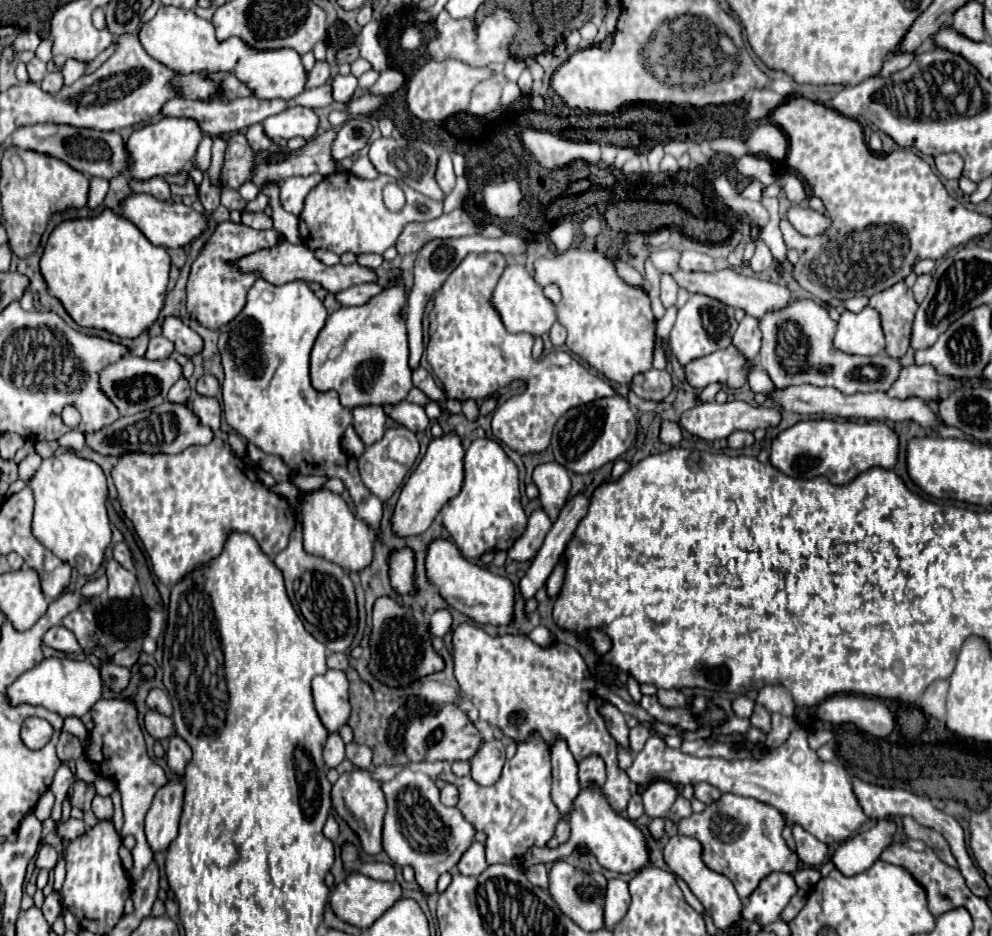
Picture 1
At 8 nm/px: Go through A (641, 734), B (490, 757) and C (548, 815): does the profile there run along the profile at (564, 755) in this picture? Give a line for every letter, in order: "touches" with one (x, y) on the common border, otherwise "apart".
A: apart
B: apart
C: touches (551, 784)

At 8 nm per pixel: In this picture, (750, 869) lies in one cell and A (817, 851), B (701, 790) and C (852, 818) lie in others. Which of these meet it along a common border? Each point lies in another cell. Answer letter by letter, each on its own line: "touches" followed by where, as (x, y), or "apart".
A: touches (798, 857)
B: touches (714, 801)
C: touches (755, 799)

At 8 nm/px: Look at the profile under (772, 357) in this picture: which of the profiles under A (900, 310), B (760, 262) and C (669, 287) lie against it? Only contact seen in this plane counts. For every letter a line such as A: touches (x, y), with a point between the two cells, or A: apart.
A: touches (889, 356)
B: apart
C: apart

